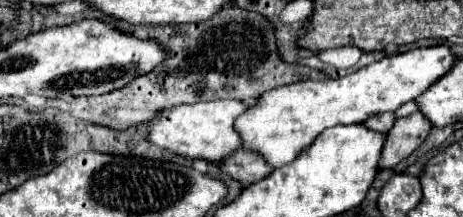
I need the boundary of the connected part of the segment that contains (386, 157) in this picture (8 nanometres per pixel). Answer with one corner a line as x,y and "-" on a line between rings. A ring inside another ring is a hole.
414,112
406,118
398,118
394,126
386,132
386,140
382,146
382,154
378,160
380,168
392,168
410,156
428,136
430,124
422,118
422,114

